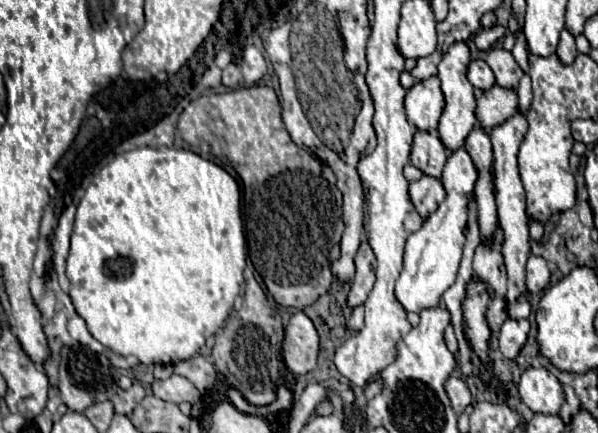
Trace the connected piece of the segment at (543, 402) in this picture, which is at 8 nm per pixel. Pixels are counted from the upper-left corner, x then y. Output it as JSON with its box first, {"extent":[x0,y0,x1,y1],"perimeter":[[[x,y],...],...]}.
{"extent":[519,368,565,414],"perimeter":[[[527,368],[521,374],[519,396],[533,412],[543,414],[559,414],[565,400],[561,382],[547,368]]]}

